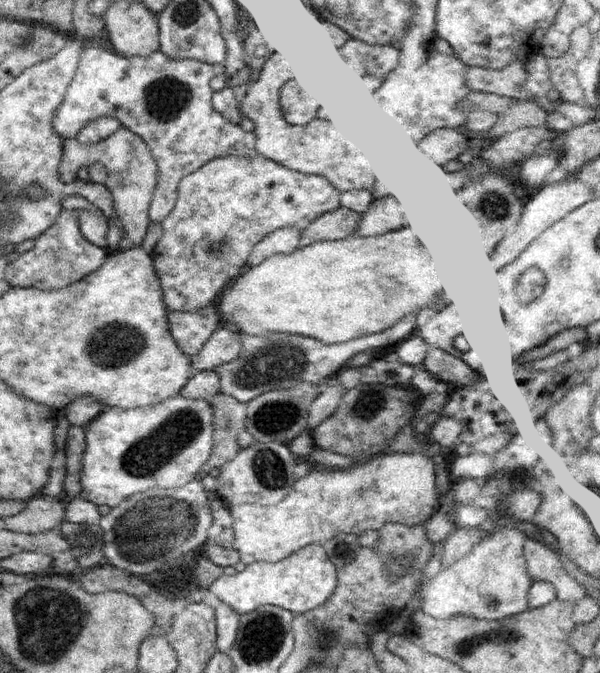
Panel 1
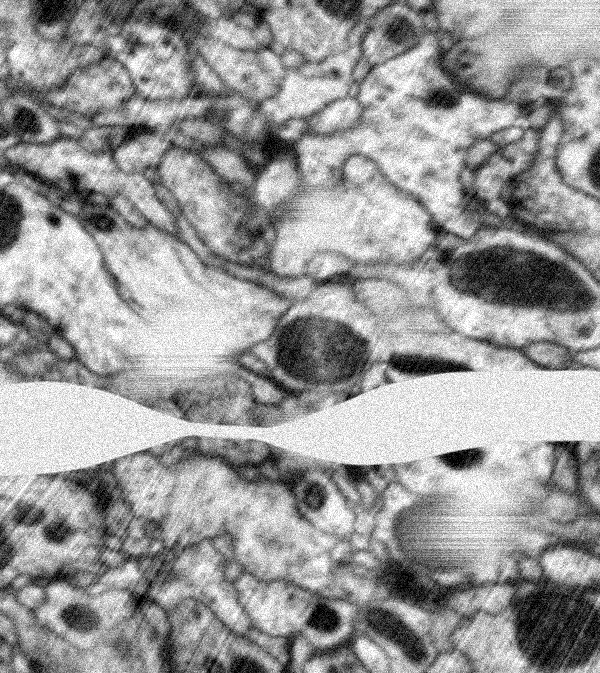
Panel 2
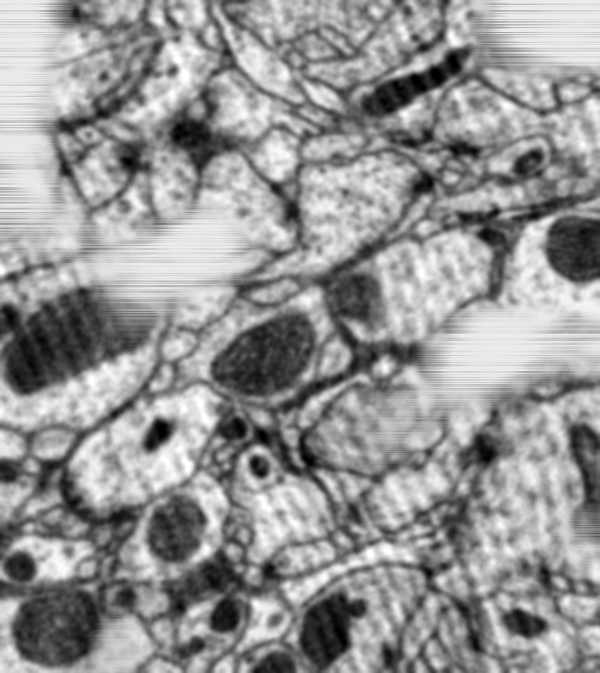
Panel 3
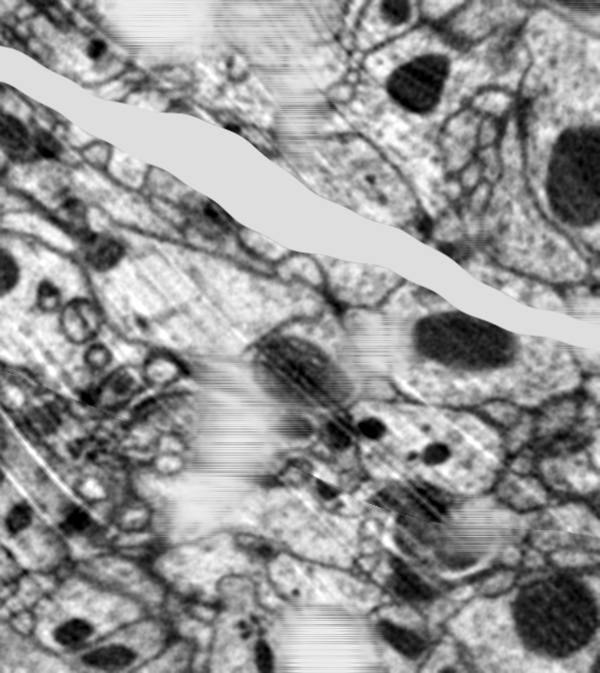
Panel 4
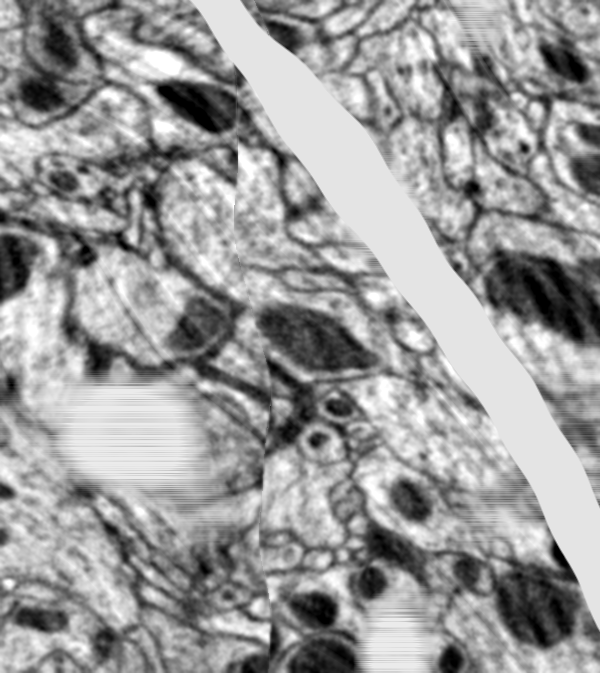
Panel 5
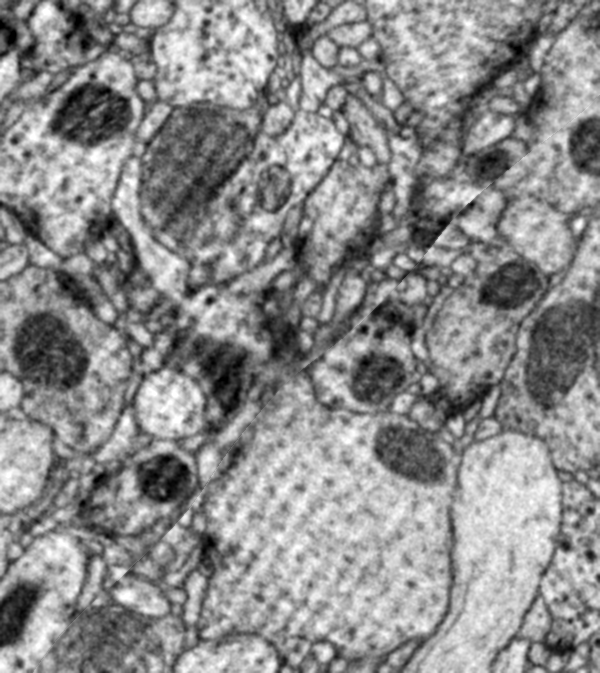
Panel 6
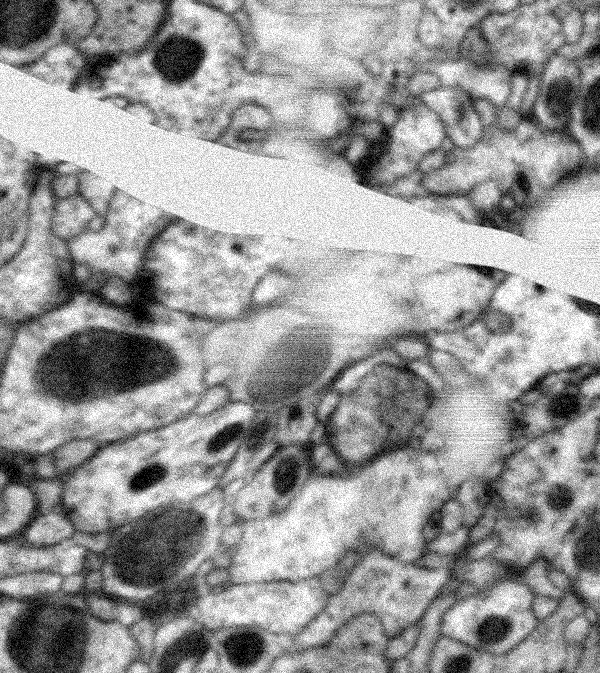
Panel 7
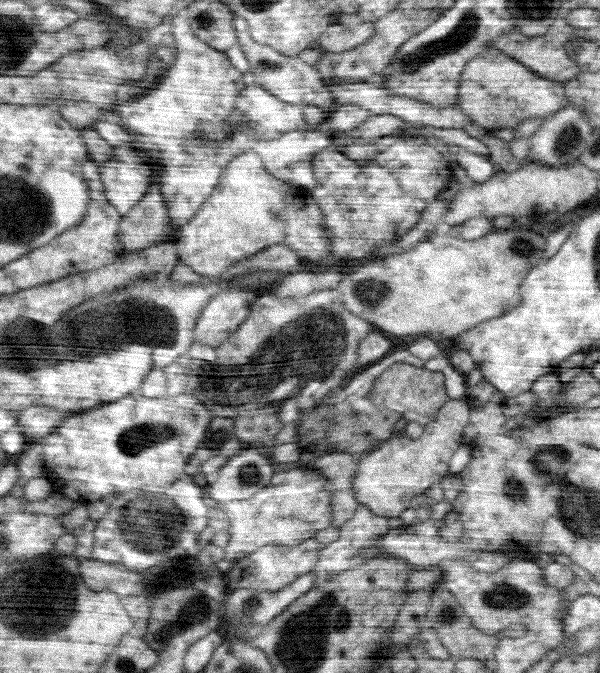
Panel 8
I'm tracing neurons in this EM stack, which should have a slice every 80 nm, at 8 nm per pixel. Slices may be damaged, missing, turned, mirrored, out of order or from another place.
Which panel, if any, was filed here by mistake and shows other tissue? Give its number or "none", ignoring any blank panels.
6

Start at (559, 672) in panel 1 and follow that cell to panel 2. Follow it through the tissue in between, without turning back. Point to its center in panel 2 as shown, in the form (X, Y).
(92, 672)

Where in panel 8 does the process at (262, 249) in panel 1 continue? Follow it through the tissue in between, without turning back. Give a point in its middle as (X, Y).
(279, 258)

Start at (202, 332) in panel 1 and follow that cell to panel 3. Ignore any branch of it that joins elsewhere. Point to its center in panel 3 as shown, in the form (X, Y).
(191, 307)

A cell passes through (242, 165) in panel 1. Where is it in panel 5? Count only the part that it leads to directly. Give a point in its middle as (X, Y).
(417, 177)

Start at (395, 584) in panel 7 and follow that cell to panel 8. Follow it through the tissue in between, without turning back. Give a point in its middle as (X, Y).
(356, 534)

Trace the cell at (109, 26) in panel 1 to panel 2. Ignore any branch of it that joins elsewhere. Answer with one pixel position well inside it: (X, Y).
(472, 12)

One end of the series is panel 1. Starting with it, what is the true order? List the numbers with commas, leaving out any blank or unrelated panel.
1, 4, 7, 2, 8, 3, 5

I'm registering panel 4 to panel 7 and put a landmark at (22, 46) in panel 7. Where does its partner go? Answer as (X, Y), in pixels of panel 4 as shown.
(585, 15)

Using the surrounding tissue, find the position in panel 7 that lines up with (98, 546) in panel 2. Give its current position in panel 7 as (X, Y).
(483, 541)

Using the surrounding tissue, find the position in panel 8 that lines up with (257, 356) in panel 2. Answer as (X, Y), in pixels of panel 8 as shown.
(374, 343)

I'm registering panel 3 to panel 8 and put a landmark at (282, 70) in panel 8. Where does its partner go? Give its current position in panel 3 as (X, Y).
(263, 61)

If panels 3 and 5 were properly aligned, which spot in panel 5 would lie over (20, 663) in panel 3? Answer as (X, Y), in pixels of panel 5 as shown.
(570, 646)

